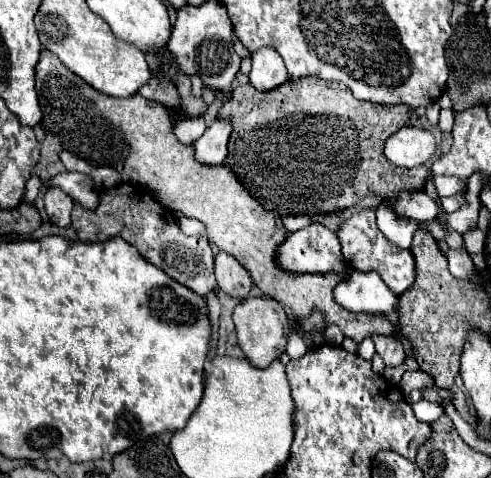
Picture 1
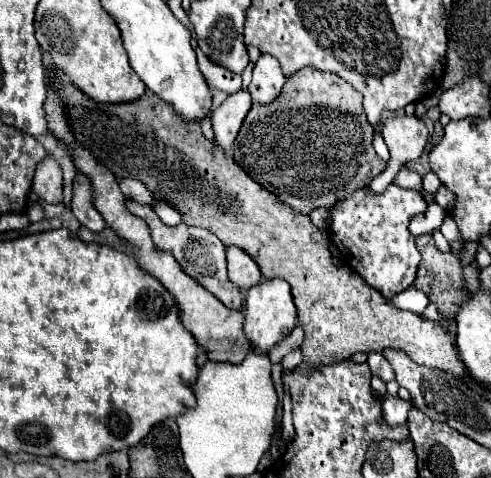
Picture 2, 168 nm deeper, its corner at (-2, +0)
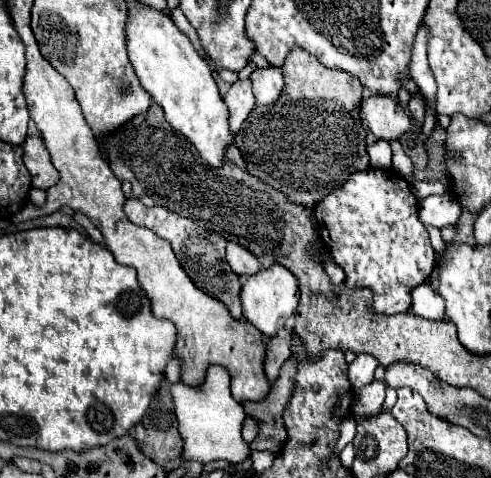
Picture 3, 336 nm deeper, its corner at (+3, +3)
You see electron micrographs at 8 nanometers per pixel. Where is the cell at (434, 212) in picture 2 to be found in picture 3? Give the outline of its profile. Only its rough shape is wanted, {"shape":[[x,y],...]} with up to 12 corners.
{"shape":[[451,193],[419,201],[419,219],[457,227],[461,205]]}

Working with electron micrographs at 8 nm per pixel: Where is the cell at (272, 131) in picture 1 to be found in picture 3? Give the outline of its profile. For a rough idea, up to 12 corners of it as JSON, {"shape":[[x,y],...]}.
{"shape":[[301,47],[235,135],[247,173],[315,207],[369,167],[363,85]]}

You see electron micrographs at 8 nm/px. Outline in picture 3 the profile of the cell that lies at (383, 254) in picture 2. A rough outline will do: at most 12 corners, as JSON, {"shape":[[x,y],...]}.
{"shape":[[353,173],[313,207],[349,289],[403,313],[435,251],[409,183]]}

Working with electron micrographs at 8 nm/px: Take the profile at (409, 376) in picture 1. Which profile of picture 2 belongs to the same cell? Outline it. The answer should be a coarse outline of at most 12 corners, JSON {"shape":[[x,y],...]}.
{"shape":[[370,352],[368,366],[384,382],[394,380],[394,370],[382,354]]}

